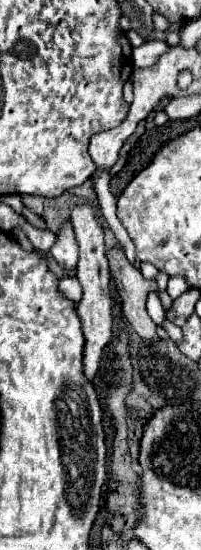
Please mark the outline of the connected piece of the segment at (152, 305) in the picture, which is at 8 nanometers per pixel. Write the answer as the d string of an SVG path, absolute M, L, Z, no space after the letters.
M150 292L148 294L148 300L146 300L146 310L148 310L148 314L150 314L150 318L156 322L156 324L160 324L162 320L164 320L164 308L162 308L162 304L160 304L160 298L158 298L158 294L156 292Z

